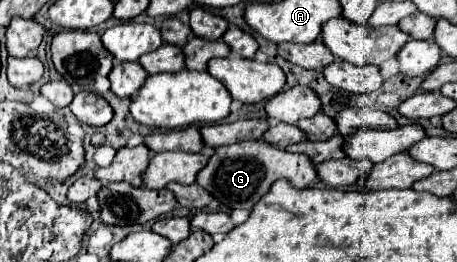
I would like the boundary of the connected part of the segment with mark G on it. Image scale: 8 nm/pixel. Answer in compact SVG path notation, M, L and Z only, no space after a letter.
M257 139L239 141L217 149L205 169L197 173L195 183L209 191L213 199L217 199L229 209L251 209L269 191L269 185L273 185L273 181L277 179L287 179L295 189L305 189L311 181L317 179L317 171L307 155L287 153L275 145Z

